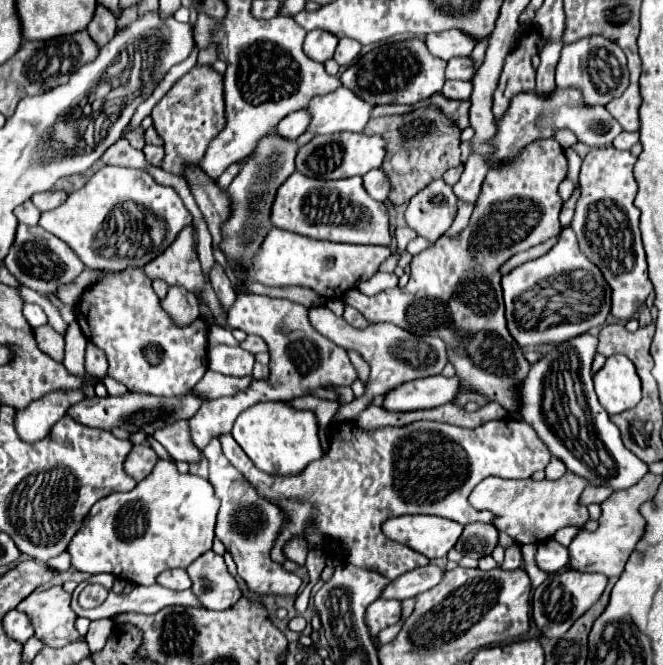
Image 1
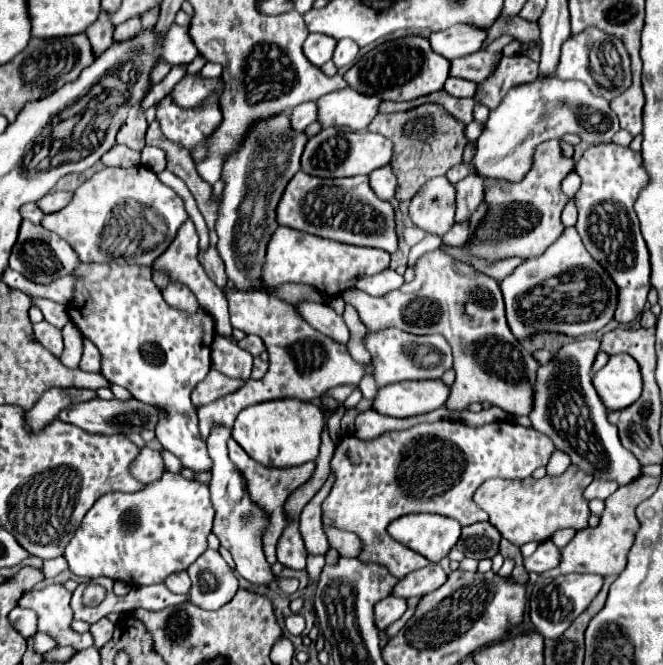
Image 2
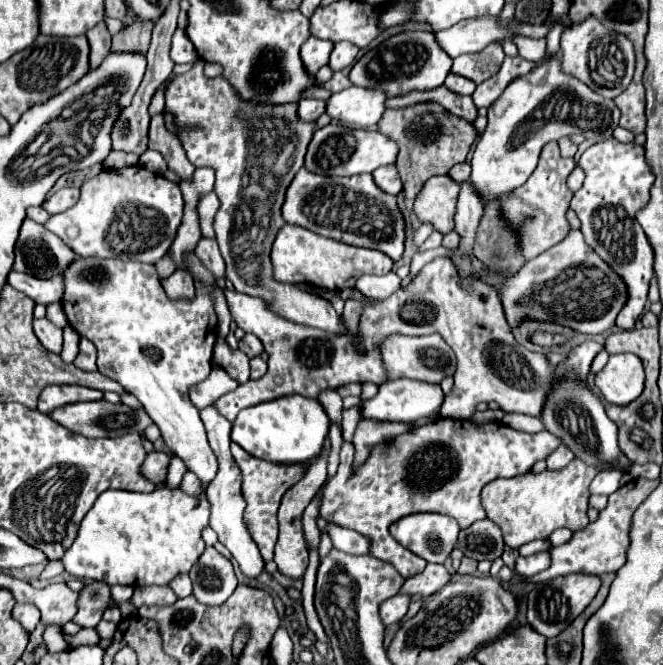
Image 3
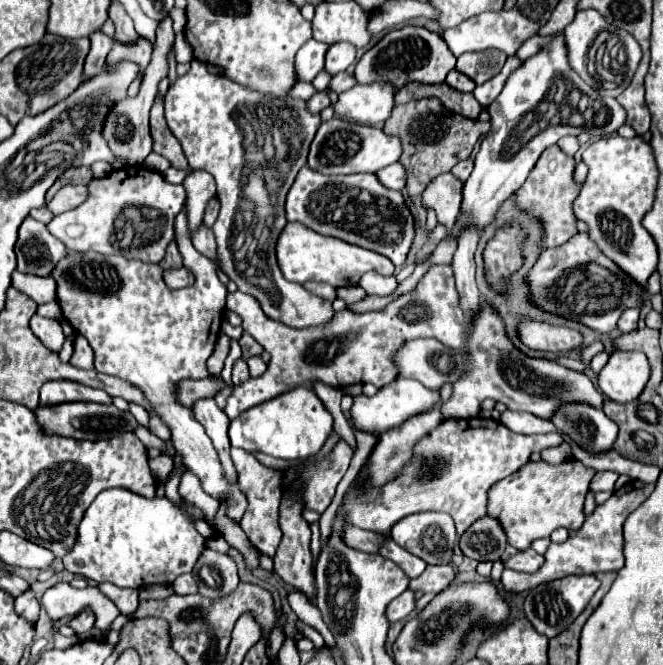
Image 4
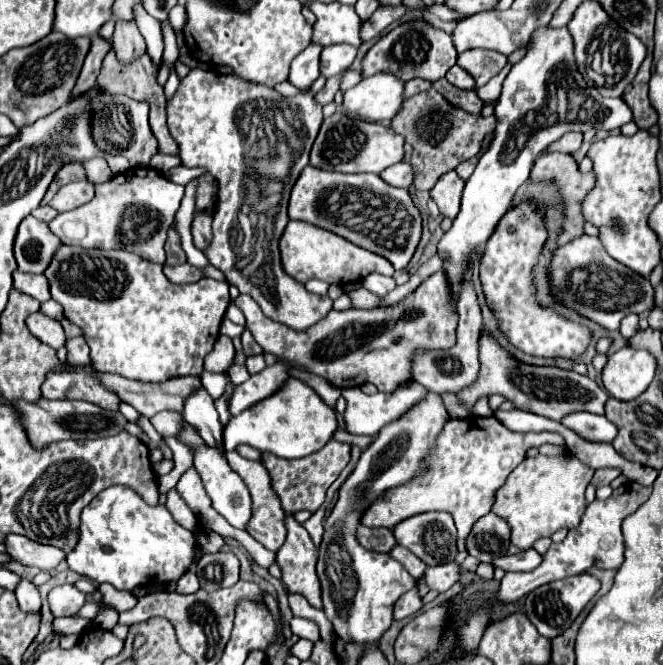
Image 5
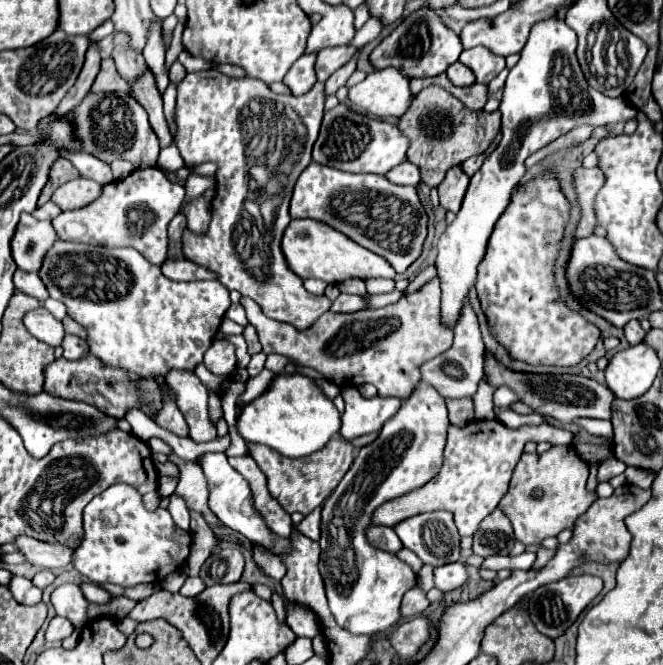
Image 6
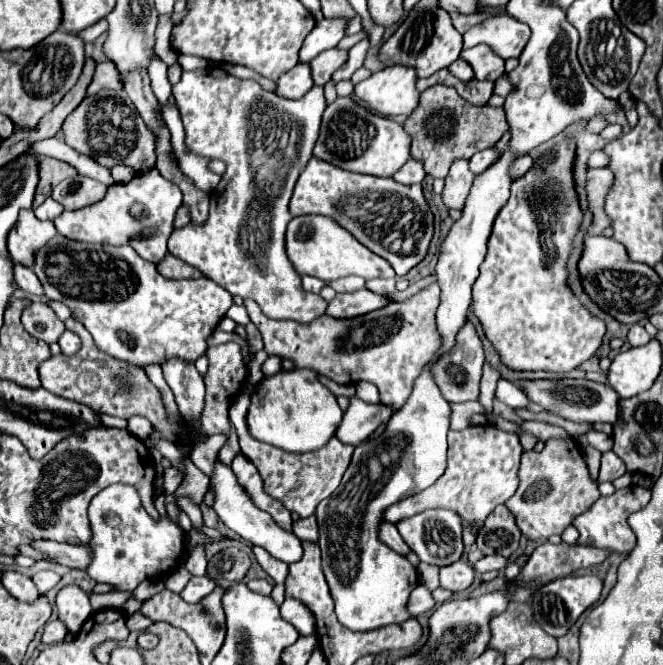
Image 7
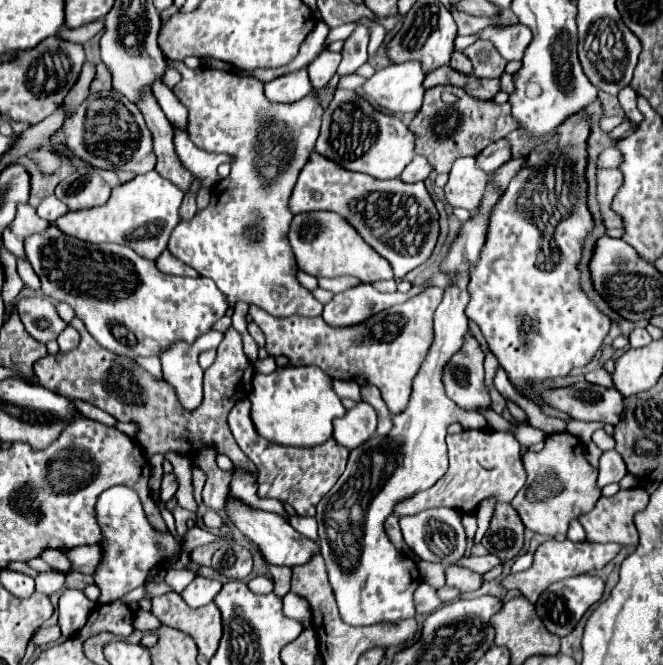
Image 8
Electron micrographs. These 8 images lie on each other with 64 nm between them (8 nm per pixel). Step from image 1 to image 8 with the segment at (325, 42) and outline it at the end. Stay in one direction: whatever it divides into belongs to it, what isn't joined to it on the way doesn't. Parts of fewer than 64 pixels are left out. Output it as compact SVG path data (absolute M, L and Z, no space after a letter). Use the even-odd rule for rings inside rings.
M302 68L298 72L282 74L282 76L274 78L272 82L268 82L264 86L264 92L266 92L268 100L284 102L284 104L304 98L310 90L312 90L312 84L310 84L306 68Z

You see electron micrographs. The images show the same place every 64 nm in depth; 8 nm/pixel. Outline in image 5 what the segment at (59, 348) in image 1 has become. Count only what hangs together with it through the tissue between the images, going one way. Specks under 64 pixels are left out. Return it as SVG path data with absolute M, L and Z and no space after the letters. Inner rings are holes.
M34 312L28 316L26 320L28 324L28 330L38 338L42 340L44 344L48 344L50 348L58 350L66 344L66 336L64 336L64 330L60 326L58 320L52 320L48 316L44 316L42 312Z

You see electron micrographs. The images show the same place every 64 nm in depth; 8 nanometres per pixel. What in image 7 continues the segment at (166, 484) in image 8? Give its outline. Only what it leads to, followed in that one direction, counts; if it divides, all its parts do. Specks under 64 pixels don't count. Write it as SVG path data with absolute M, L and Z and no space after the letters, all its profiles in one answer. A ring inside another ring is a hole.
M170 466L170 468L164 470L164 490L166 490L166 494L172 494L180 486L180 482L182 482L182 472L178 468Z

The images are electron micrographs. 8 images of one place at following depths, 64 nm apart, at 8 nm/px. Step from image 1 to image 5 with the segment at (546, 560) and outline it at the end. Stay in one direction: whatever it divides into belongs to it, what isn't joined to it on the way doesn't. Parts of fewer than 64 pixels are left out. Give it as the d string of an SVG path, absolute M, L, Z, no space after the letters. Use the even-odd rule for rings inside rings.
M530 548L530 550L524 550L524 552L518 552L518 554L510 554L510 556L502 556L500 560L494 560L492 564L502 568L502 570L520 570L520 572L530 572L534 568L538 568L542 562L542 556Z

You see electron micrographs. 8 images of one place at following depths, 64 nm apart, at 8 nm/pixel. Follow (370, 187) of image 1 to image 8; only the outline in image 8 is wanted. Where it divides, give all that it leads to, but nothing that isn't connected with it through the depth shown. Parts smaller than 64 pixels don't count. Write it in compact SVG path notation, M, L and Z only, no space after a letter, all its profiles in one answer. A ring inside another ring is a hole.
M414 156L414 160L404 168L404 172L400 174L400 180L404 182L418 182L418 180L426 180L428 174L432 172L430 164L424 160L424 156Z

